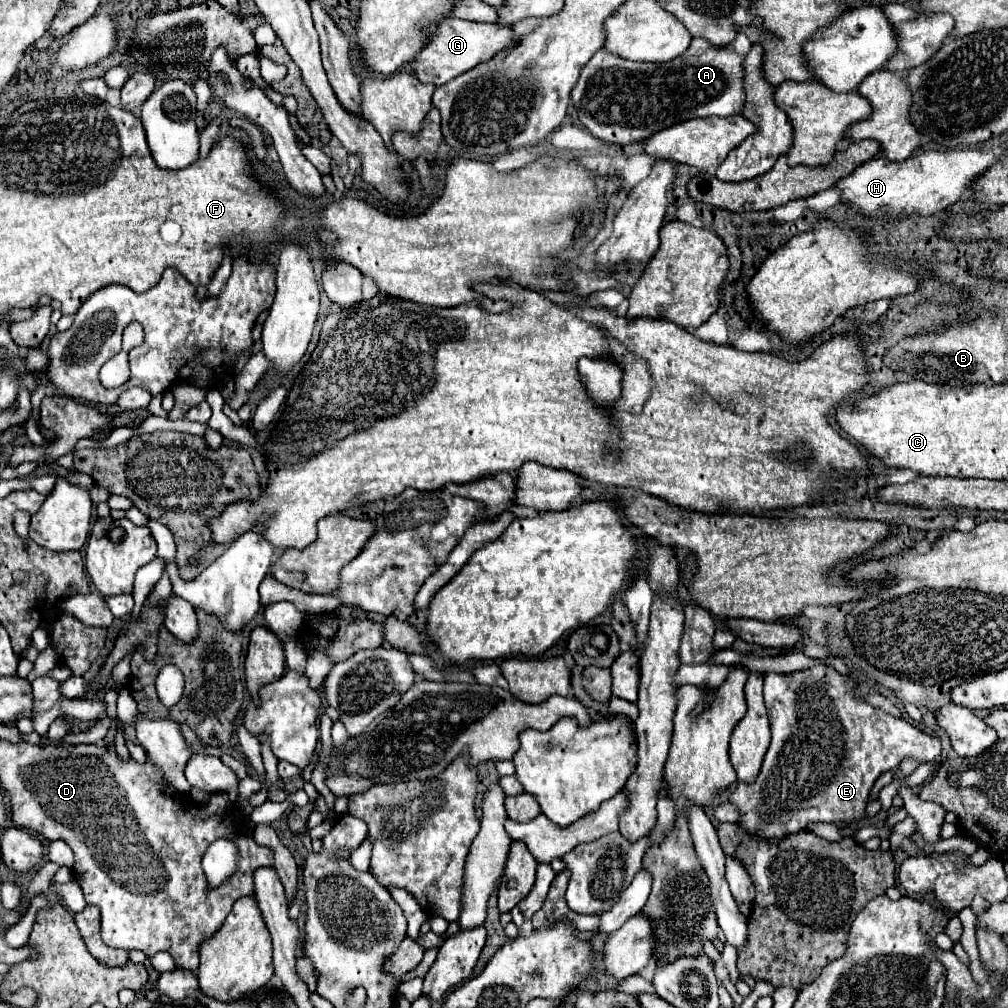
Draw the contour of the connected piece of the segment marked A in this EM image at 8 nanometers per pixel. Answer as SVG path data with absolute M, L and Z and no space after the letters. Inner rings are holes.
M738 33L738 37L728 47L710 45L706 39L694 39L680 57L666 61L666 63L640 63L640 61L626 61L624 57L614 57L600 49L594 57L582 67L580 77L572 89L572 103L578 111L582 125L598 139L614 143L614 145L628 145L634 141L646 141L654 133L668 129L670 125L694 119L694 117L732 117L742 113L742 105L746 103L744 85L742 85L742 61L746 53L752 49L752 41Z

